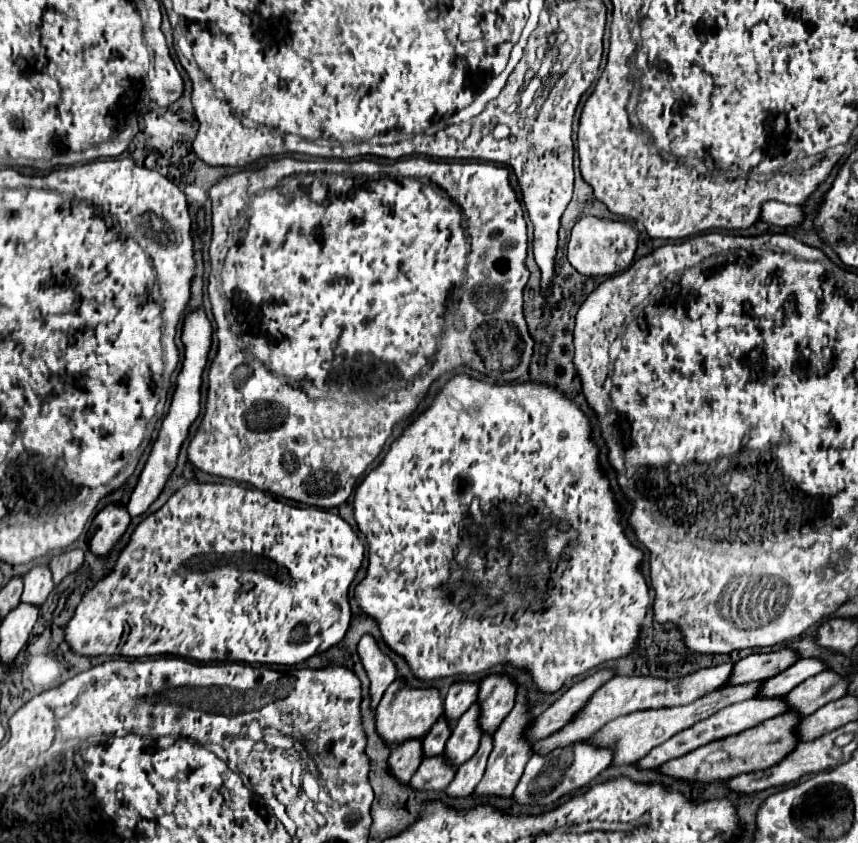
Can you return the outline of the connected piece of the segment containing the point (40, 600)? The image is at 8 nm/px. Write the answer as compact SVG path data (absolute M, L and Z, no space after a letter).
M36 566L24 576L24 592L22 602L32 606L42 606L46 602L46 596L52 592L52 574L48 566Z

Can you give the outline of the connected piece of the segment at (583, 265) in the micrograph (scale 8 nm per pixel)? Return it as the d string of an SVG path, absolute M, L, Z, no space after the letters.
M584 216L572 228L568 242L568 262L584 276L612 276L626 270L638 248L638 230L630 222Z

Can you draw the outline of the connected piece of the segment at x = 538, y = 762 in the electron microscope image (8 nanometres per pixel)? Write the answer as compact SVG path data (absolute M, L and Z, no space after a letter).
M576 742L568 748L558 748L546 756L532 756L526 764L526 770L514 790L514 802L526 804L526 806L548 806L562 796L568 796L582 786L586 786L590 780L594 780L604 768L608 768L612 760L610 748L596 748L586 742Z

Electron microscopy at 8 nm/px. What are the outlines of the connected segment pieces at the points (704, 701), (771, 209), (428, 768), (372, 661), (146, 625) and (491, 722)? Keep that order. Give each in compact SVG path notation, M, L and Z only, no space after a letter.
M750 682L750 684L740 684L740 686L730 686L730 688L720 688L718 692L710 692L698 700L694 700L692 704L686 706L676 706L676 708L660 708L660 710L644 710L644 712L632 712L626 716L620 716L618 720L612 720L610 724L602 726L596 734L592 734L588 740L590 744L598 744L598 746L612 746L616 748L616 756L614 756L614 764L612 766L626 766L626 764L634 764L638 762L642 756L646 756L652 748L660 746L662 742L666 742L668 738L672 738L674 734L690 728L692 724L716 714L718 710L754 698L758 688L762 682Z
M770 200L770 202L762 204L760 218L762 218L762 222L774 224L774 226L796 226L802 222L804 214L802 214L800 206L786 206L782 202Z
M434 756L434 758L424 758L418 772L412 776L408 782L410 788L414 790L428 790L428 792L444 792L446 786L452 782L456 770L450 766L444 756Z
M362 636L358 642L360 662L370 678L370 708L374 710L384 696L386 688L396 680L396 668L392 660L380 652L376 640L372 636Z
M190 482L182 486L170 500L154 514L144 518L132 538L130 544L122 550L114 572L100 580L90 592L84 594L82 602L78 604L74 618L66 626L66 640L76 654L82 656L184 656L198 662L212 662L212 660L232 660L232 662L260 662L260 664L282 664L292 666L296 662L304 662L306 658L320 654L340 642L346 636L350 626L350 602L348 602L348 588L354 580L354 574L362 566L364 560L364 546L358 540L356 532L346 524L340 516L318 510L318 508L298 508L288 506L276 500L270 494L264 494L258 488L238 486L238 484L198 484Z
M488 676L482 680L478 688L478 700L476 704L480 706L480 716L478 716L478 726L482 734L492 736L498 730L498 724L510 714L514 708L516 698L516 684L508 676Z

